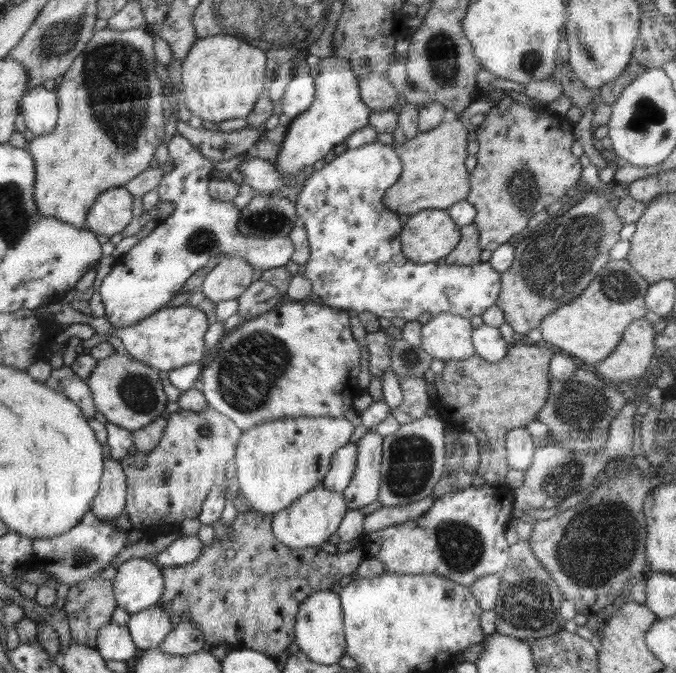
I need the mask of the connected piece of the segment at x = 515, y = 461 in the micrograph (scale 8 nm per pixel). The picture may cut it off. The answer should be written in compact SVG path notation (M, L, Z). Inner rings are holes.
M518 427L506 433L505 458L510 469L526 470L533 459L536 445L525 427Z

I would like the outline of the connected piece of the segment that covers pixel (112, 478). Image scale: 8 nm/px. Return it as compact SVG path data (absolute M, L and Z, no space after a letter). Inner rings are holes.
M108 459L91 513L100 520L113 523L124 512L126 497L127 478L122 465L116 459Z

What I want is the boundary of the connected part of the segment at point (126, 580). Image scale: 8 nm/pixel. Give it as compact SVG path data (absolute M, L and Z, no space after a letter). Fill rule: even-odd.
M146 558L123 562L112 581L117 606L130 614L155 605L165 587L162 569Z

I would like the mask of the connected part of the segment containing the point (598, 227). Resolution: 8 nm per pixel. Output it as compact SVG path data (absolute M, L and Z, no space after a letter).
M592 190L588 194L581 195L579 201L570 203L568 212L564 216L556 216L550 224L546 224L546 230L532 232L532 236L524 236L520 244L515 243L515 258L512 266L501 274L501 291L495 306L504 312L505 322L512 326L513 330L520 334L528 334L544 320L544 316L552 314L556 308L562 308L564 304L570 304L580 296L580 292L592 282L592 278L598 274L602 266L606 266L610 259L610 250L618 242L623 220L609 206L608 197L604 190Z

